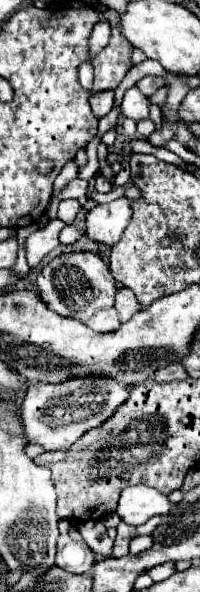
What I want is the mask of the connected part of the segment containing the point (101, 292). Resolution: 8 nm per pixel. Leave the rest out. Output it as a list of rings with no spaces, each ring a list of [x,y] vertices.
[[[44,266],[38,280],[38,296],[40,300],[54,310],[60,316],[74,318],[80,322],[86,322],[92,314],[96,314],[102,308],[114,306],[114,294],[116,294],[116,282],[110,274],[110,270],[104,266],[104,276],[56,276],[56,270],[50,266]]]

